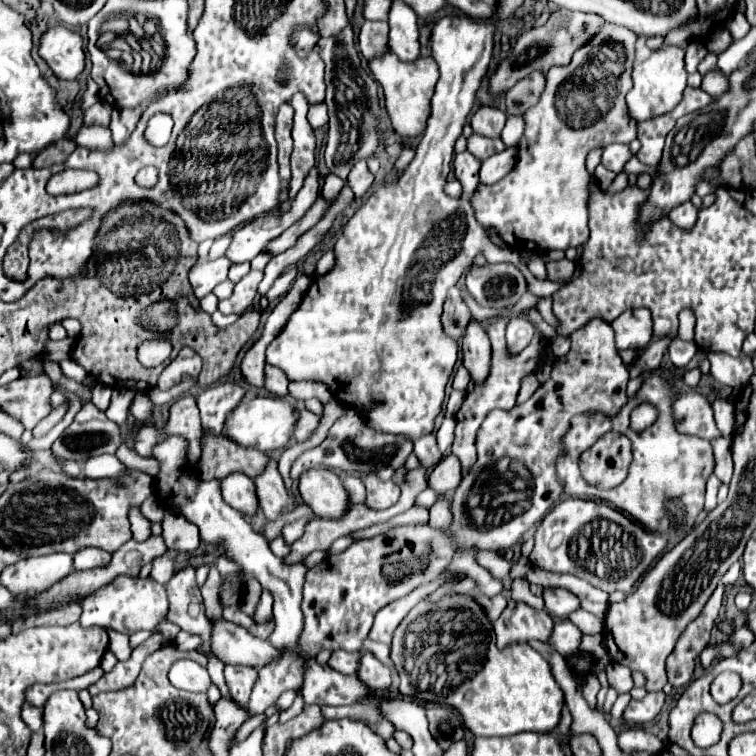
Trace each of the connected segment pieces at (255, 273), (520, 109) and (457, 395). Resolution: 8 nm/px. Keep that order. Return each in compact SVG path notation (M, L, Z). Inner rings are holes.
M250 270L236 286L234 286L234 294L228 300L222 300L218 304L218 310L222 314L242 314L256 298L256 288L260 284L260 280L264 278L264 272L260 270Z
M532 72L522 82L516 82L510 92L506 92L506 114L508 116L522 116L530 106L534 106L544 90L544 74L542 72Z
M452 390L446 407L445 417L455 418L456 412L460 409L464 401L466 392Z

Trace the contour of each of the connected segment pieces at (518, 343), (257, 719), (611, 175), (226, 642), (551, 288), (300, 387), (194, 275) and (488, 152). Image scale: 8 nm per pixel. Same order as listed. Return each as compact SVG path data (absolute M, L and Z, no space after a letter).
M512 318L508 328L506 328L506 346L512 354L518 354L522 348L526 348L532 340L534 334L534 326L526 320L520 318Z
M260 714L258 716L255 716L254 718L248 719L245 723L243 723L235 733L234 738L229 743L228 745L229 750L236 743L246 739L254 729L256 729L262 724L265 717L266 717L265 714Z
M602 164L598 165L594 173L595 178L597 182L599 182L599 185L602 189L608 188L612 184L616 175L617 175L616 173L608 170Z
M226 620L214 622L212 626L212 648L224 664L260 668L280 658L280 652L274 650L270 642L250 636L242 626L236 626Z
M526 270L526 278L528 278L528 292L536 294L536 296L552 296L558 288L562 288L566 282L564 280L538 280L530 274L530 270Z
M300 380L300 382L290 382L288 386L290 396L294 396L296 400L310 400L310 398L318 398L322 404L328 402L328 398L332 396L330 388L322 382L314 382L314 380Z
M220 256L216 260L198 260L188 274L190 286L198 298L204 298L214 290L216 284L224 282L228 278L232 262L226 256Z
M472 134L468 138L468 152L472 152L480 162L490 158L496 152L502 152L506 146L502 138L482 138L480 134Z

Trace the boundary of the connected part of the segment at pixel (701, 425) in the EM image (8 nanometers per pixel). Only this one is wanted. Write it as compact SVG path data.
M694 390L680 392L674 400L674 426L682 434L698 436L704 440L720 438L708 398Z

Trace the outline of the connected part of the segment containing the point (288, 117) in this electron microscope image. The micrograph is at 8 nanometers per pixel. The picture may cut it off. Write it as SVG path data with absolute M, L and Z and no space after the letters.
M282 104L276 116L276 140L278 140L278 164L280 178L286 182L290 178L290 152L292 152L292 124L294 124L294 108Z

